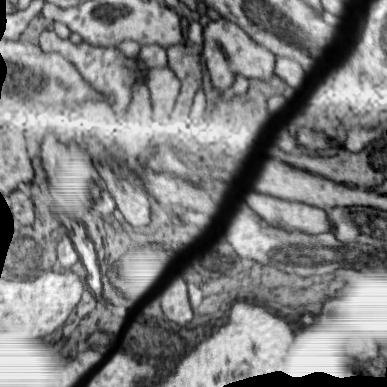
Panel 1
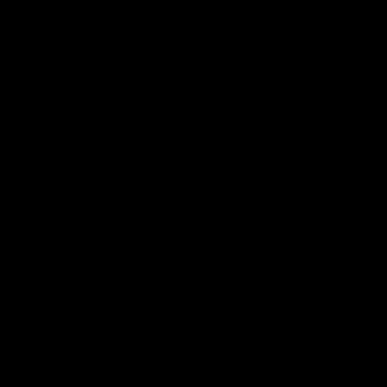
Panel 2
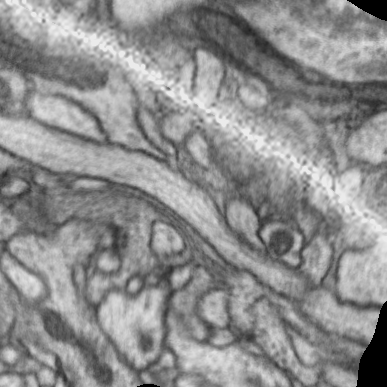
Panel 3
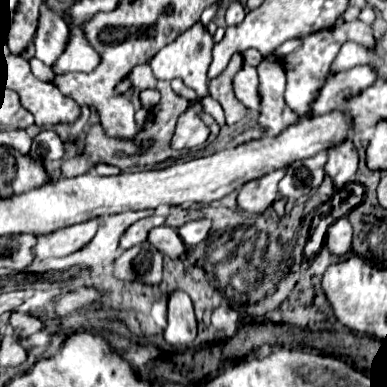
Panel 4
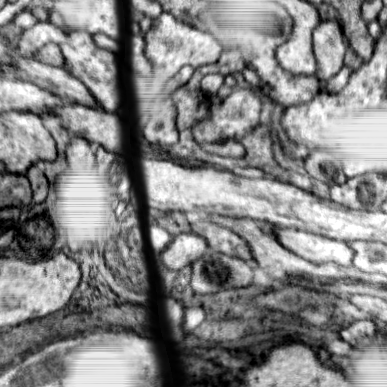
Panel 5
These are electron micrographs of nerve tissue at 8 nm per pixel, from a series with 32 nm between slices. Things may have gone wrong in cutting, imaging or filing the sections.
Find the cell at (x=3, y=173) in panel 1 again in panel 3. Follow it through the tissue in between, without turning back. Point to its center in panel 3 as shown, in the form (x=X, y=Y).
(x=378, y=274)

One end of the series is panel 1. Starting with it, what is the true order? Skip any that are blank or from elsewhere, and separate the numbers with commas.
1, 3, 4, 5

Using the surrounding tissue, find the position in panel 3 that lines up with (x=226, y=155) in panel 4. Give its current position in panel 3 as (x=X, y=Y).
(x=205, y=236)

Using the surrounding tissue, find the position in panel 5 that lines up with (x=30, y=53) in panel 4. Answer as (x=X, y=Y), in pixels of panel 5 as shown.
(x=349, y=63)

